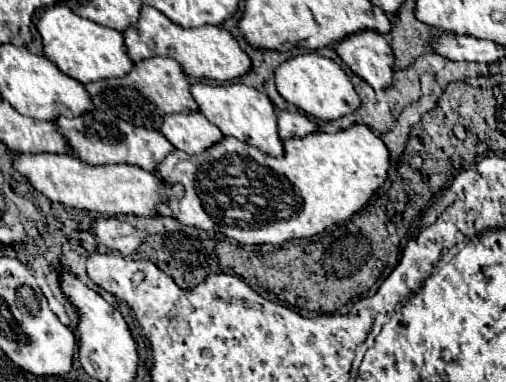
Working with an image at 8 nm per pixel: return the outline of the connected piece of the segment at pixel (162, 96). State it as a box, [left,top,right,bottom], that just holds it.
[85,57,197,129]

